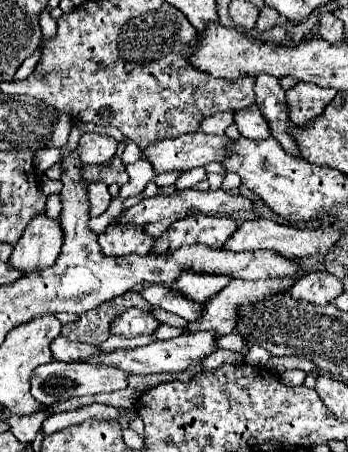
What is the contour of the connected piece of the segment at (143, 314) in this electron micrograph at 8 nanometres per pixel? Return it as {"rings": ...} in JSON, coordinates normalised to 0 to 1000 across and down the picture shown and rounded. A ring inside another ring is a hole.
{"rings":[[[365,684],[319,723],[325,741],[388,746],[388,741],[434,741],[463,715],[440,706],[428,688],[411,684]]]}

